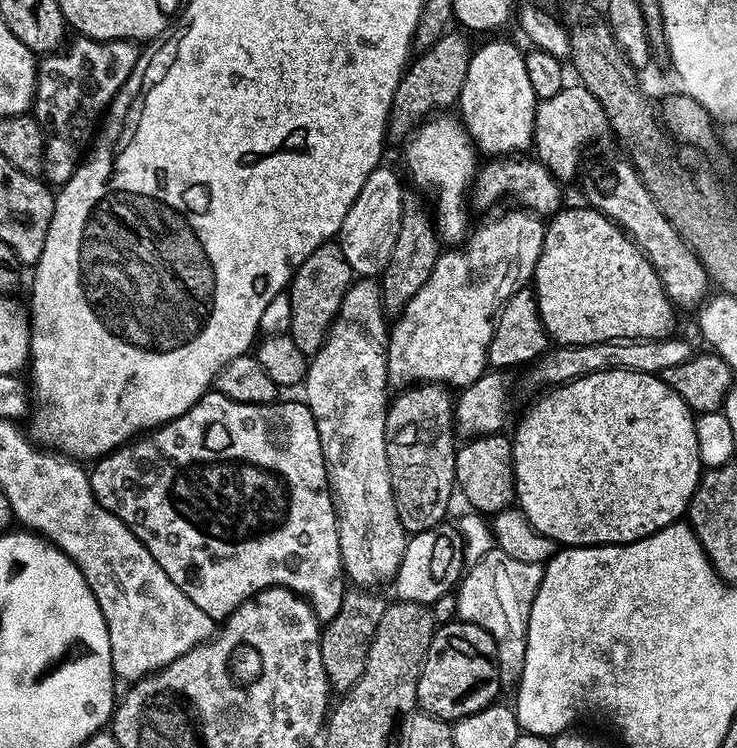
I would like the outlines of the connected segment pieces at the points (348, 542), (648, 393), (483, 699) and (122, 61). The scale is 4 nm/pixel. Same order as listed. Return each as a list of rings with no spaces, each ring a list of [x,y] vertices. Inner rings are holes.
[[[356,278],[344,292],[342,304],[334,318],[323,346],[311,357],[308,373],[302,385],[303,403],[312,411],[322,442],[322,458],[328,475],[328,489],[332,491],[332,505],[336,511],[338,550],[344,564],[344,575],[353,585],[372,590],[375,584],[393,579],[404,557],[410,536],[398,518],[394,494],[390,486],[390,470],[386,462],[384,427],[388,417],[388,342],[387,324],[382,289],[375,279]]]
[[[609,367],[603,371],[591,372],[587,376],[578,377],[571,383],[563,383],[551,389],[552,393],[549,396],[544,396],[528,413],[524,416],[524,421],[516,428],[516,436],[511,437],[512,442],[512,469],[516,472],[516,500],[520,511],[526,514],[526,518],[534,526],[534,530],[538,530],[542,534],[549,536],[551,540],[556,541],[560,546],[599,546],[602,544],[629,544],[635,540],[640,540],[643,536],[654,534],[658,530],[662,530],[667,524],[675,524],[688,511],[688,503],[695,490],[699,485],[702,465],[700,463],[700,455],[698,454],[698,440],[695,436],[695,421],[694,413],[689,408],[682,397],[675,392],[675,390],[667,384],[659,375],[651,372],[635,372],[634,370],[626,370],[625,368]]]
[[[453,618],[446,624],[437,627],[430,642],[430,650],[426,650],[426,658],[422,662],[422,670],[418,678],[418,694],[416,703],[419,711],[428,712],[439,720],[455,722],[474,712],[481,712],[490,707],[502,691],[500,671],[496,668],[496,643],[494,638],[482,626],[471,624],[459,618]]]
[[[81,36],[75,39],[64,54],[47,55],[37,67],[37,101],[33,103],[32,114],[46,133],[42,176],[52,186],[65,184],[76,171],[102,113],[134,70],[141,54],[131,40],[99,41]]]

